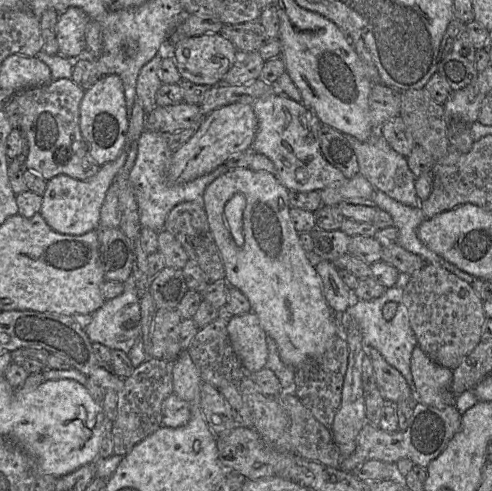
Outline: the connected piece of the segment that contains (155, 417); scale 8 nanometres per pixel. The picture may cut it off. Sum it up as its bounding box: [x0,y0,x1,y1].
[112,358,173,456]

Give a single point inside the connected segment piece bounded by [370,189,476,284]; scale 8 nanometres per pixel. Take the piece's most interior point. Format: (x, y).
(406, 219)

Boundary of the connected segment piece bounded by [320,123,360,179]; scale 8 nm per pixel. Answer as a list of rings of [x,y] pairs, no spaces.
[[[322,123],[320,149],[323,157],[339,169],[347,179],[359,174],[357,156],[346,137],[339,130]]]

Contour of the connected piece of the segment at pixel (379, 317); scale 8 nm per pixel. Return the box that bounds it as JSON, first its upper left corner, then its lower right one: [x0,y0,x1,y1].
[337,273,418,395]

